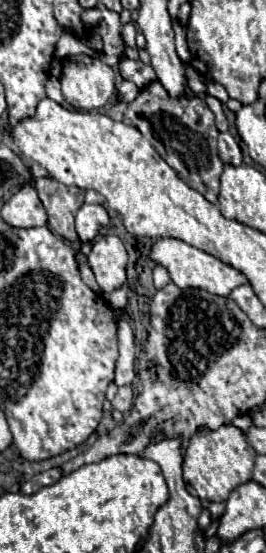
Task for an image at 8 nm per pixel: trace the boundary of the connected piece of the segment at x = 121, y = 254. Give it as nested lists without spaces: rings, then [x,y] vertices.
[[[115,234],[99,236],[89,252],[89,266],[103,292],[111,292],[127,282],[127,250]]]

